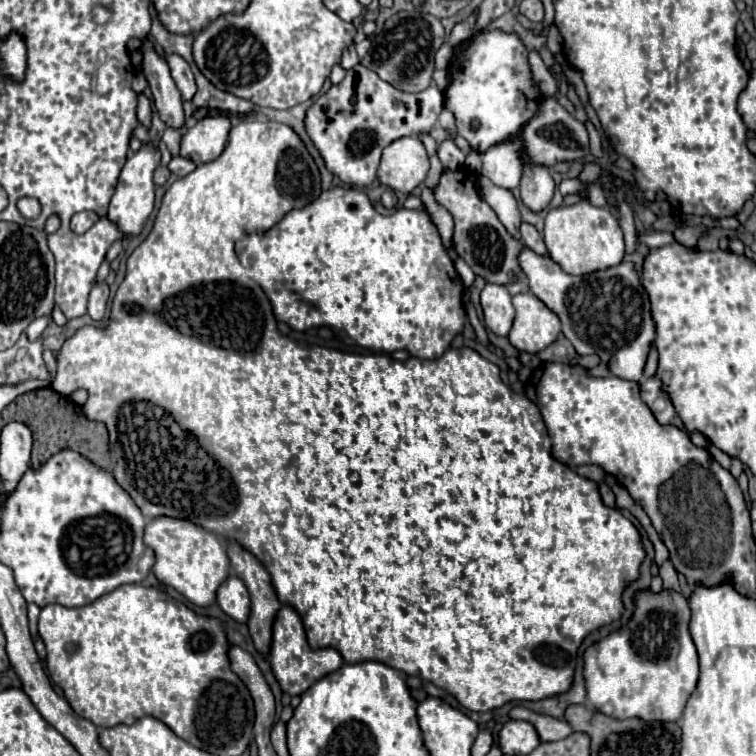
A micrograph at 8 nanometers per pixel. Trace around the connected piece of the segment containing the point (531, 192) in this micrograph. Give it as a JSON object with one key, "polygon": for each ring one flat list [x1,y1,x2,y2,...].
{"polygon":[[524,167,522,183,520,183,520,199,522,203,538,213,550,205,550,199,554,195,554,181,550,177,550,171,546,167]]}

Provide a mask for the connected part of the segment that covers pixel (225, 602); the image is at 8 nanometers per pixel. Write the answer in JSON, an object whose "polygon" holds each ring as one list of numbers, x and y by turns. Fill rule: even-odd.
{"polygon":[[230,575,218,587,216,601,226,615,230,615,232,619,236,619,240,623,246,623,248,613,250,613,250,595,248,595,244,581,240,581,240,577]]}

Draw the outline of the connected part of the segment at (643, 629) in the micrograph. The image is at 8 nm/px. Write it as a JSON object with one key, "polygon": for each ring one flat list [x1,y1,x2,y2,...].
{"polygon":[[662,591,660,595,636,593,636,613,628,621,628,625,616,633,610,633,600,643,586,649,584,679,586,679,588,701,600,713,620,721,638,717,644,723,652,723,652,721,678,723,686,699,696,689,696,681,698,681,698,653,688,633,688,621,690,621,690,607,680,593,672,593,672,591]]}

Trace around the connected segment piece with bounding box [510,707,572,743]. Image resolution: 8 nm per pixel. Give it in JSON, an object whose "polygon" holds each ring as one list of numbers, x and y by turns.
{"polygon":[[514,707,510,711,510,717,512,719,524,719,524,721,532,723,534,729,538,731,538,737,540,737,542,743,560,741,560,739,564,739,572,733,570,725,566,721,560,721,560,719,554,719,554,717,548,717,548,715,538,715,538,713,532,713,524,707]]}

